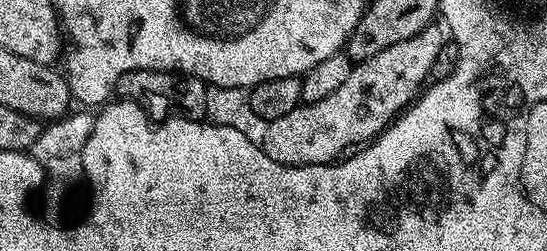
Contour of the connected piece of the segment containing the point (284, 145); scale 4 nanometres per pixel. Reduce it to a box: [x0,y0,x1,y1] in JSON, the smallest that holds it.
[263,24,445,166]

